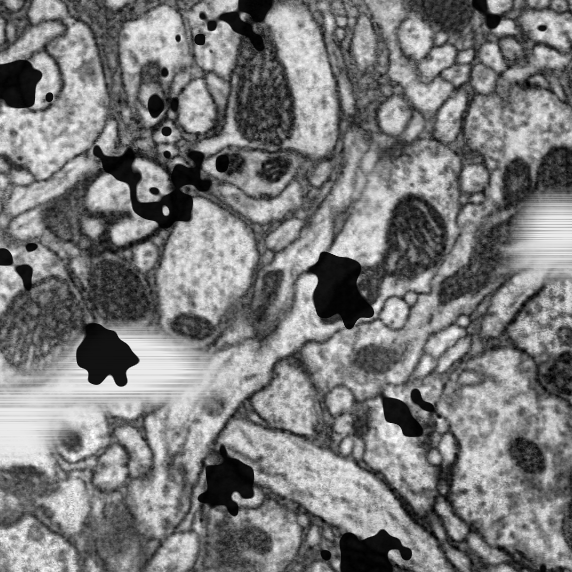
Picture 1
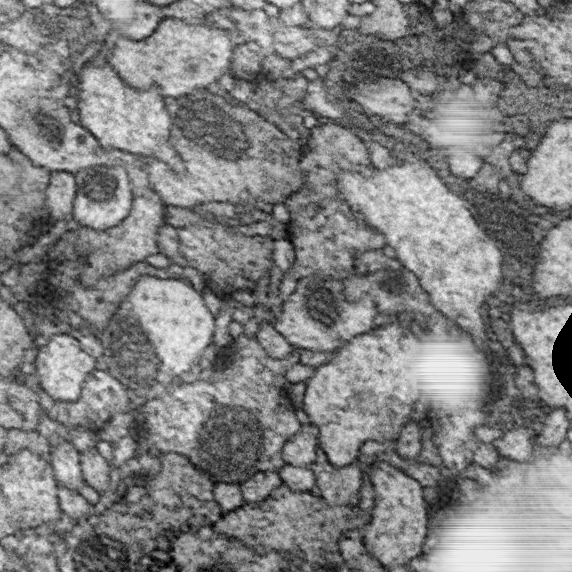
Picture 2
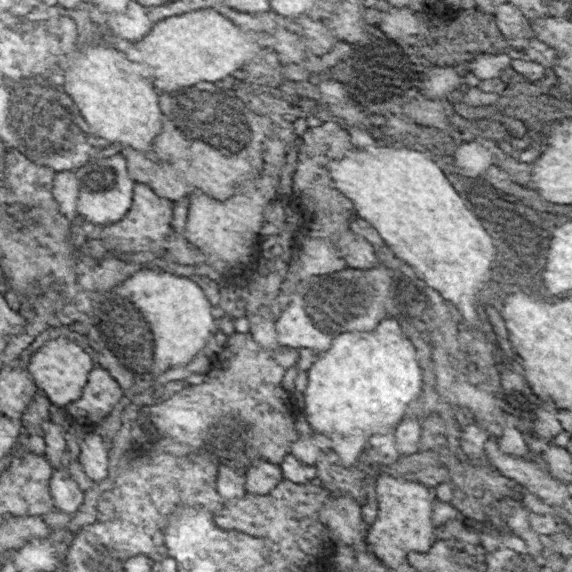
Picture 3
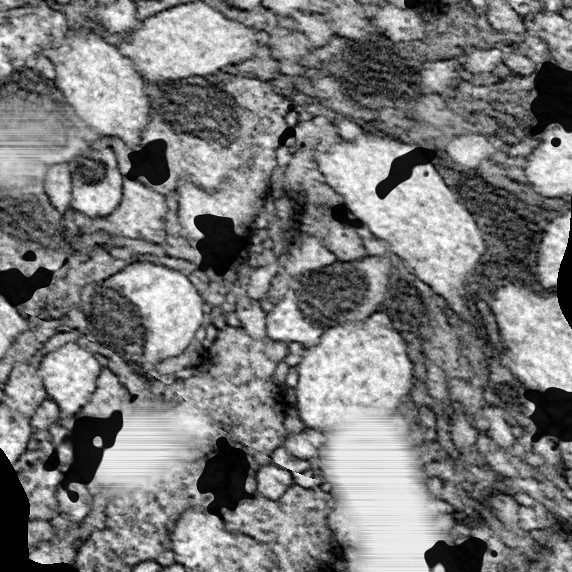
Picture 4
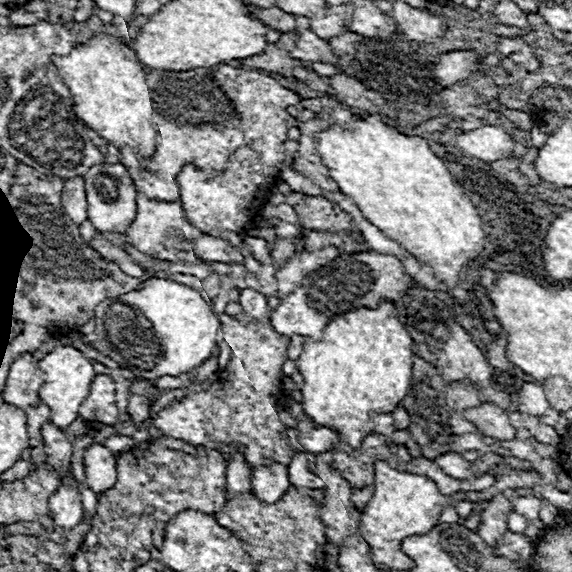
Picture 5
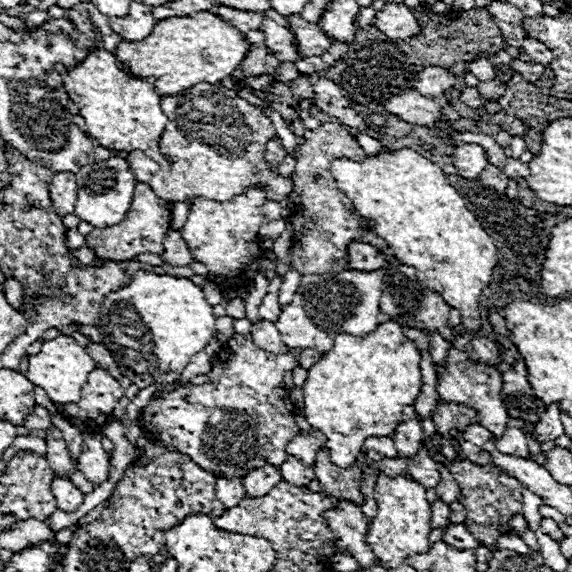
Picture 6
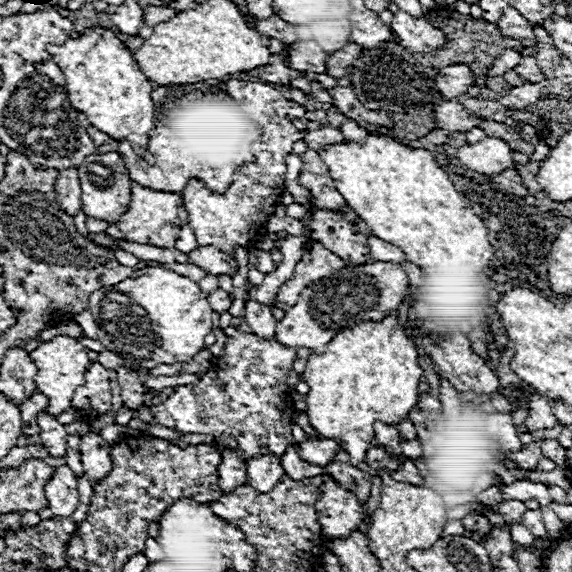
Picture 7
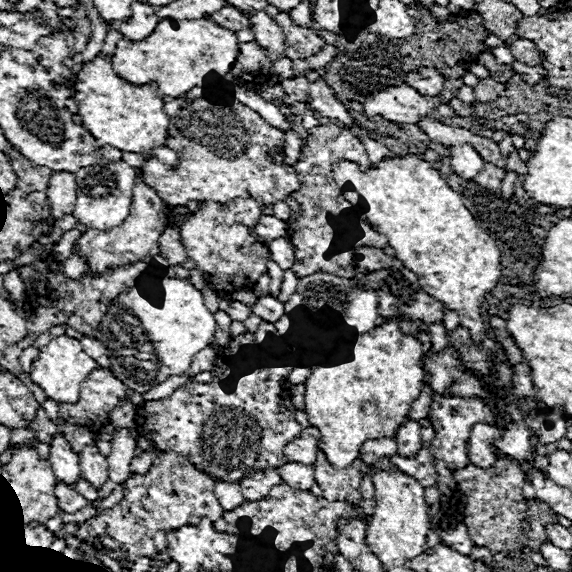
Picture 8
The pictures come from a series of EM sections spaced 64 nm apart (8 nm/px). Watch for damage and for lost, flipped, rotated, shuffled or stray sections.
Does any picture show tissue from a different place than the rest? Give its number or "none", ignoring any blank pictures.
1

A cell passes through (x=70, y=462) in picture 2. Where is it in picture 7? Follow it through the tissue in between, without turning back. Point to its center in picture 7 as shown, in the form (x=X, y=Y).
(x=53, y=435)

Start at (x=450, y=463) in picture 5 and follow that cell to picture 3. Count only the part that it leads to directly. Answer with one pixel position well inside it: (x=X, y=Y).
(x=434, y=476)

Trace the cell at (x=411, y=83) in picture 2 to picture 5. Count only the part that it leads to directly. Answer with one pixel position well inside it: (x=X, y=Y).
(x=453, y=68)

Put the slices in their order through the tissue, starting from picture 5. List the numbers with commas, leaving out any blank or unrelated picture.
5, 7, 4, 3, 6, 8, 2

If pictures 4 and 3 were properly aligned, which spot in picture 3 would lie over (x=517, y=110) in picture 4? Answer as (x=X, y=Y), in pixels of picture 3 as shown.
(x=526, y=116)

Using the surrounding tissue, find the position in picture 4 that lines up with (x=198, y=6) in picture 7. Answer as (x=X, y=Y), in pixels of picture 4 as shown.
(x=189, y=0)

